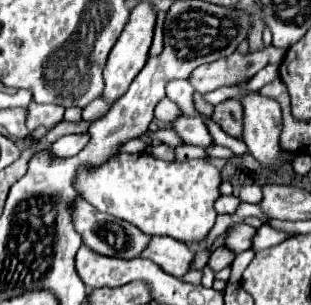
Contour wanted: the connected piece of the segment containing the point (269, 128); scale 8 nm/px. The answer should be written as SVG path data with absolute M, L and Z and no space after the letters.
M246 92L240 98L242 106L244 106L244 130L242 130L242 140L246 142L250 154L260 160L264 166L276 168L278 162L286 160L286 152L280 150L278 146L278 134L282 130L282 112L278 102L274 102L272 98L264 98L260 92Z

